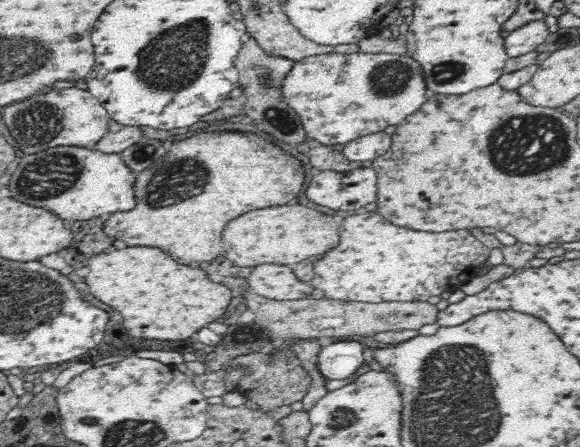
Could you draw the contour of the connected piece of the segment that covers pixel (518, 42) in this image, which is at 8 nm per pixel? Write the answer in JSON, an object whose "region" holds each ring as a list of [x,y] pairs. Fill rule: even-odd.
{"region":[[[544,19],[531,20],[520,28],[509,32],[503,39],[503,45],[510,57],[522,56],[540,46],[550,33]]]}

